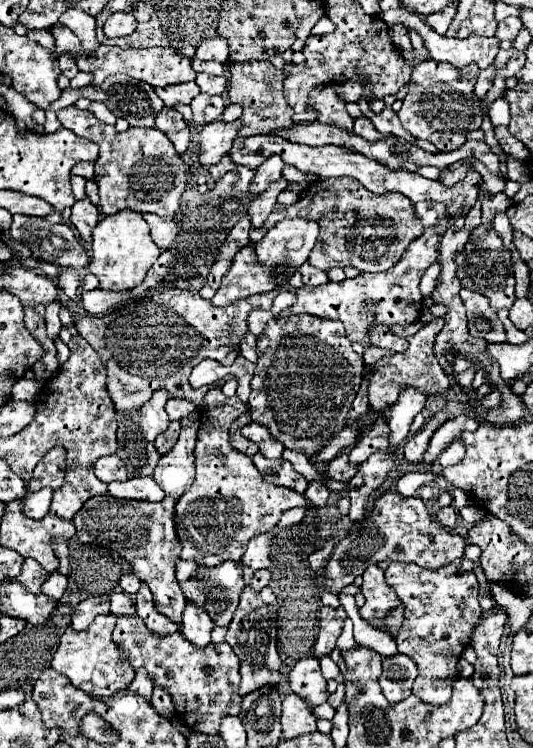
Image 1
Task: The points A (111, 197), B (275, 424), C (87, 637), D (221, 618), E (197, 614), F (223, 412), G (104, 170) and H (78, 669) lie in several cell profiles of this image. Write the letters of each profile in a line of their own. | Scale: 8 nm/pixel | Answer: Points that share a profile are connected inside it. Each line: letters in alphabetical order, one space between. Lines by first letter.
A G
B
C H
D
E
F

